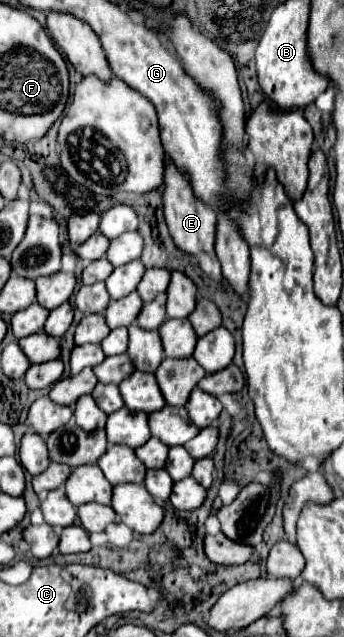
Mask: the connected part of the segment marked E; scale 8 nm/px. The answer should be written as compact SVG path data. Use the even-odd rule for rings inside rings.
M168 159L166 163L166 175L164 175L164 215L170 227L170 235L176 243L176 247L192 257L198 259L198 267L214 281L222 283L222 269L214 253L214 239L216 239L216 211L212 207L204 205L200 199L196 199L190 181L186 175L182 175L176 165Z

